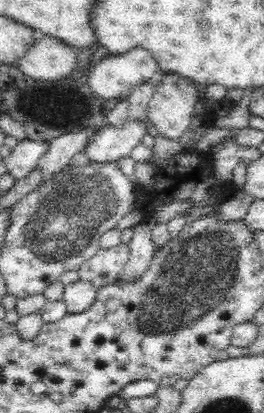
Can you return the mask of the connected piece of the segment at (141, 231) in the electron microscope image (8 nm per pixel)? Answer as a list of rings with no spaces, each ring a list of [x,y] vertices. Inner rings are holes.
[[[152,218],[142,219],[135,225],[129,242],[130,256],[123,271],[119,274],[120,280],[124,282],[133,281],[142,276],[150,266],[152,257],[156,252],[156,245],[151,235],[154,225],[155,221]]]

